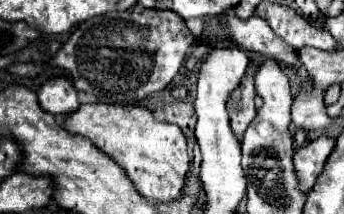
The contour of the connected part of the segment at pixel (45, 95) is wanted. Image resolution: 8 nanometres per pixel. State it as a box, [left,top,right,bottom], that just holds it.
[37,76,77,116]

